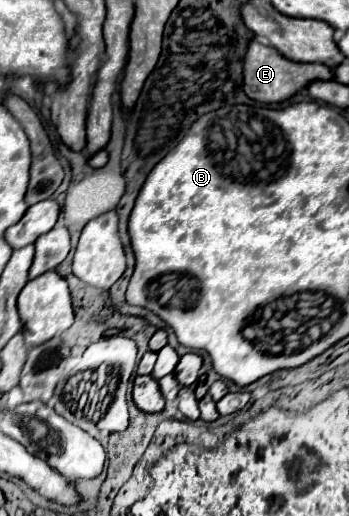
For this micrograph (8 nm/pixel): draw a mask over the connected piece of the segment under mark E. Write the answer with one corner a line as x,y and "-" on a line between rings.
259,40
249,42
247,58
245,58
245,70
243,70
243,92
263,104
281,104
289,100
293,94
297,94
301,88
309,86
313,80
333,80
333,70
323,64
299,64
283,58
273,46
261,44

